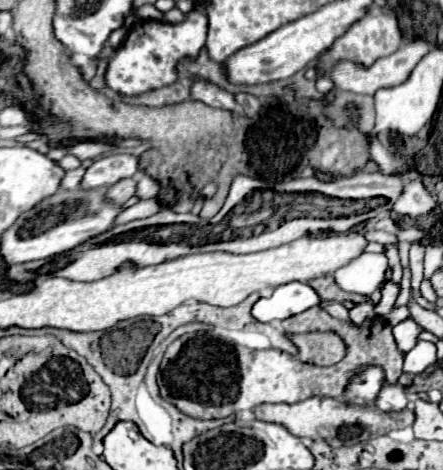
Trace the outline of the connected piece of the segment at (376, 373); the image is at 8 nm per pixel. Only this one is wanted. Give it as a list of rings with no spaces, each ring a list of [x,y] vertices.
[[[363,368],[357,378],[353,378],[345,390],[345,400],[349,404],[363,404],[363,402],[373,402],[381,382],[383,382],[385,372],[381,368]]]

